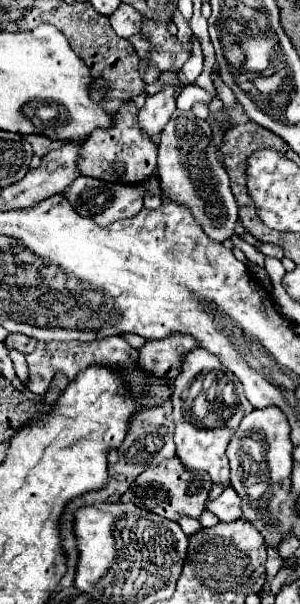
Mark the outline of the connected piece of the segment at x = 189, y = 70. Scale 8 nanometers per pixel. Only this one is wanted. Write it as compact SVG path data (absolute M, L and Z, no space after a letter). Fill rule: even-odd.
M191 42L191 44L193 44L193 54L185 62L183 74L193 84L197 80L197 76L201 74L201 70L203 70L203 50L201 50L201 42Z

